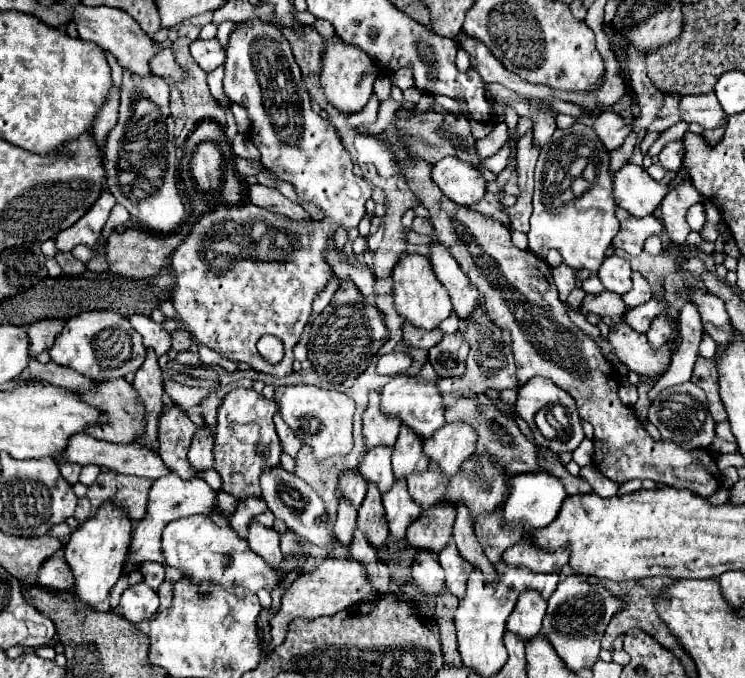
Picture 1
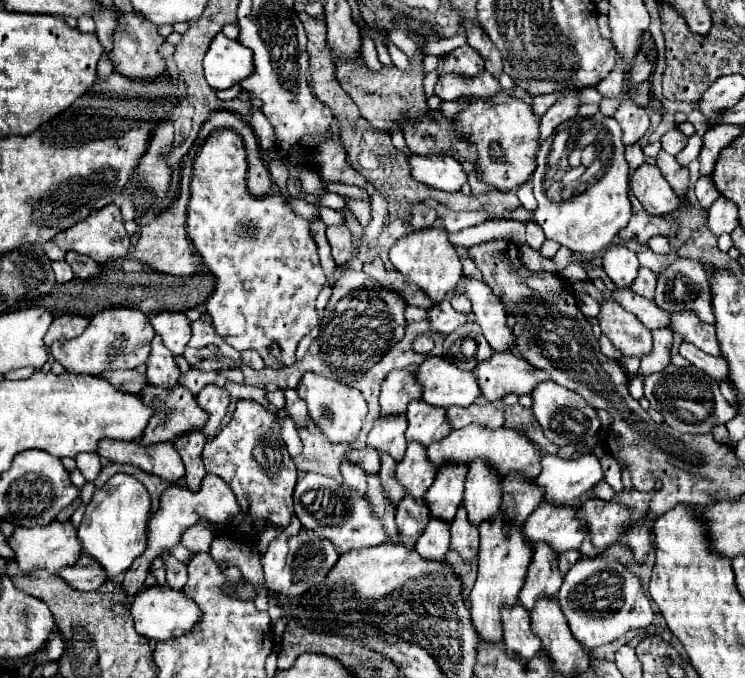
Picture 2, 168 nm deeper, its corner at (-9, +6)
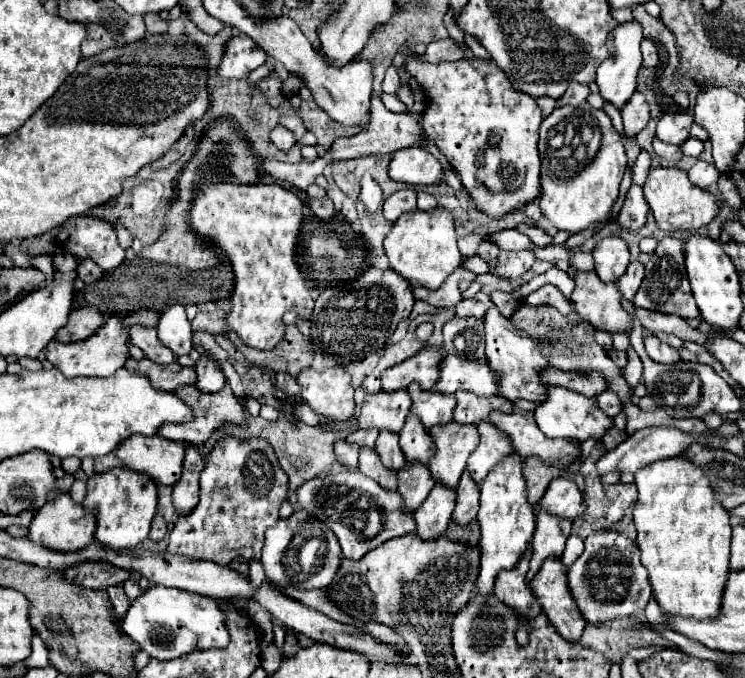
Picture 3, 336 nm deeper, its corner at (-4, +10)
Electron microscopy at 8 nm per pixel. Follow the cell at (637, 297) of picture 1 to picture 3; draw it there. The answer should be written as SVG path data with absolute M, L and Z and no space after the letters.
M631 262L629 268L627 268L627 272L617 280L617 286L619 286L621 294L627 300L631 300L637 294L639 286L643 282L643 272L645 272L645 266L641 262Z

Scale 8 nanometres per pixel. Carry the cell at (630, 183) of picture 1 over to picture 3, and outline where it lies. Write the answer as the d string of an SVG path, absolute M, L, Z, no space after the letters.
M657 166L649 168L647 180L643 184L643 194L647 204L651 206L657 226L665 232L675 230L699 230L713 220L717 214L717 198L711 192L699 190L687 178L687 172L681 172L673 166Z

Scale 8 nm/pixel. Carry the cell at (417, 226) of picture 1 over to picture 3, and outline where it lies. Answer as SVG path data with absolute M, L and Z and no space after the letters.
M399 190L391 194L383 204L383 216L389 222L395 222L401 214L417 210L417 192L415 190Z

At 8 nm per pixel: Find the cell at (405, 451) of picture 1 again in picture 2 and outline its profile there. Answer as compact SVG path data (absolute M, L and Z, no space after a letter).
M410 402L406 416L406 440L418 440L428 446L452 432L450 422L446 422L446 410L438 410L438 406L426 406L426 402Z

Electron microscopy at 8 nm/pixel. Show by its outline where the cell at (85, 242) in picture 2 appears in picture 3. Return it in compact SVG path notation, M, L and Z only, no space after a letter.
M75 216L73 222L61 226L57 244L81 258L93 258L105 272L117 268L125 258L115 228L107 220L95 216Z

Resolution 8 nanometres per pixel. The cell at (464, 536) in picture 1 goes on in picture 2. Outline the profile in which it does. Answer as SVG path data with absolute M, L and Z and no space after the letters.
M478 460L470 464L466 490L464 490L464 506L468 510L468 520L474 526L480 526L484 518L490 518L494 510L498 510L502 498L502 478L486 466L486 462Z

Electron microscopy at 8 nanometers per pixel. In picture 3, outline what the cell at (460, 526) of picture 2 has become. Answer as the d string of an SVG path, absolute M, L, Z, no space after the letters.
M467 470L461 476L461 482L455 492L457 492L457 500L451 518L457 526L467 526L471 520L475 520L479 510L479 486L469 478Z

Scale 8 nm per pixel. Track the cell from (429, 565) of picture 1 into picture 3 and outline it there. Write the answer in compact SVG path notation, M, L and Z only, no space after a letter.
M435 486L429 492L429 498L421 504L421 510L415 510L413 518L417 524L417 534L423 540L435 540L443 536L451 522L455 502L455 490L445 490L443 486Z

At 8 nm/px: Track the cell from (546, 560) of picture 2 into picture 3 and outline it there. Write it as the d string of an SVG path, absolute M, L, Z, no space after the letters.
M545 510L537 512L537 528L531 540L531 568L527 572L527 582L533 580L533 576L541 570L543 562L547 558L559 558L565 548L565 540L571 532L571 522L565 522L563 518L553 518L551 514L545 514Z

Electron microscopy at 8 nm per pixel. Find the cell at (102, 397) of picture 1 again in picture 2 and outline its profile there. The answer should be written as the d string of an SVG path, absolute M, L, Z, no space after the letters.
M146 386L140 394L142 402L146 402L146 406L158 410L162 416L168 414L168 418L158 418L158 422L150 422L148 428L144 430L144 436L138 440L142 442L144 446L150 446L154 442L170 442L174 438L180 438L182 434L188 434L188 432L194 432L194 430L202 430L204 424L206 424L206 410L202 410L196 402L196 396L184 388L184 386L174 386L170 390L162 390L158 386Z

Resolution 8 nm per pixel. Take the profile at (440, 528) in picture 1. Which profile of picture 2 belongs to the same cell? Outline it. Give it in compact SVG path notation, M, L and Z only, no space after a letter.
M442 466L442 470L438 470L434 484L426 492L426 502L434 518L448 524L454 520L458 504L464 496L466 472L468 466Z

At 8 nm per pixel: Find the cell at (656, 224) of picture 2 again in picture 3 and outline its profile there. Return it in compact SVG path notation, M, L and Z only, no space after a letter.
M633 184L625 196L619 216L615 218L615 226L623 230L639 230L647 222L647 212L649 212L649 204L643 198L643 190L641 186Z

